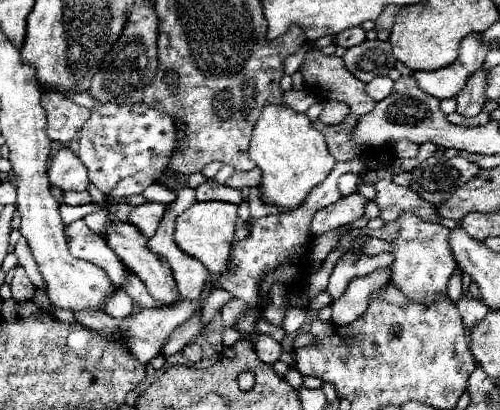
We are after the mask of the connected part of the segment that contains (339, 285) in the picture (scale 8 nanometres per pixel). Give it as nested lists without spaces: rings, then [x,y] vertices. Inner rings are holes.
[[[347,252],[333,268],[329,278],[328,293],[332,295],[332,299],[336,299],[342,295],[342,291],[346,289],[350,279],[354,279],[358,275],[368,275],[378,267],[388,267],[390,263],[392,263],[390,253],[367,255],[361,252]]]

